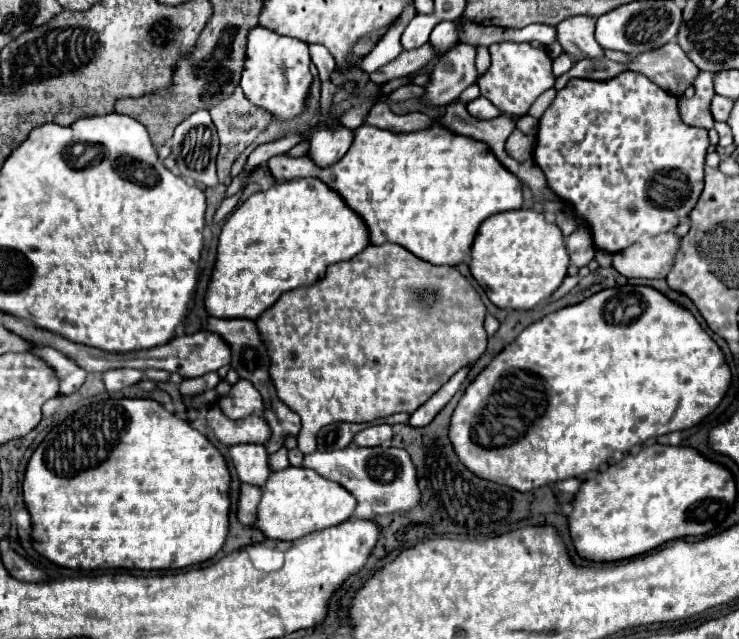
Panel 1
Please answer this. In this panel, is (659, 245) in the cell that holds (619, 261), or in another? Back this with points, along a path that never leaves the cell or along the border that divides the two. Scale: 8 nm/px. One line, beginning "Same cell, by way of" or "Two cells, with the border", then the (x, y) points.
Same cell, by way of (656, 260)

